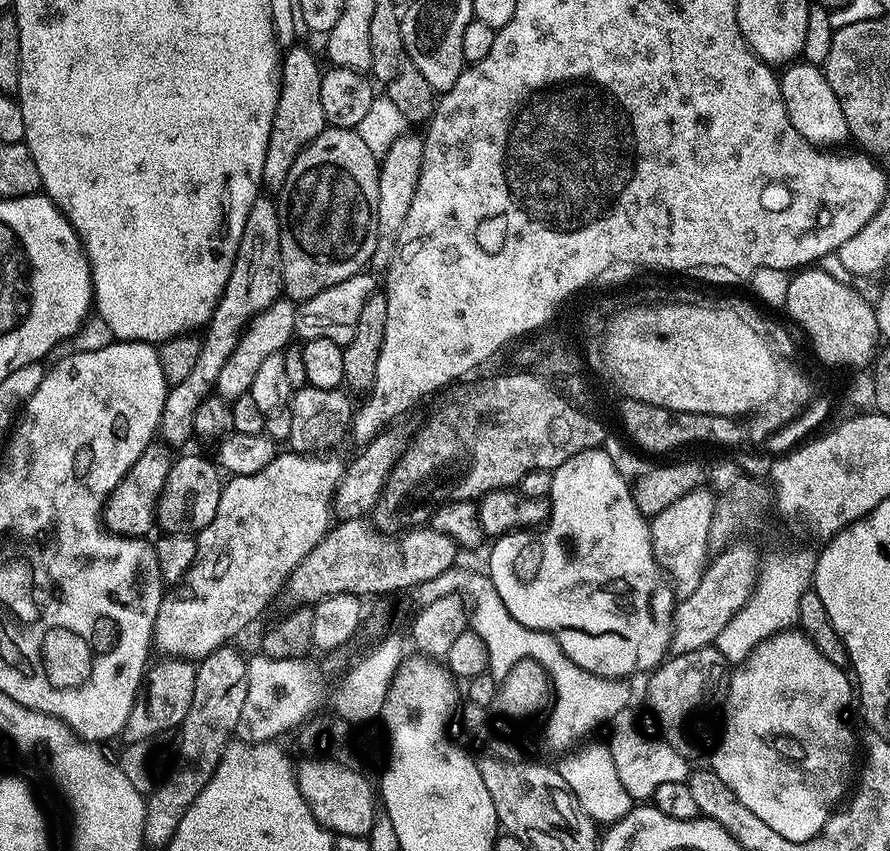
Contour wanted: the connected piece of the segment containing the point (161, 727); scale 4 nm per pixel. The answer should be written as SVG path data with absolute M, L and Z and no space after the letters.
M179 658L161 659L161 664L153 663L144 673L144 682L136 695L130 718L122 733L124 744L152 740L163 732L179 729L194 702L194 678L197 665L190 660Z

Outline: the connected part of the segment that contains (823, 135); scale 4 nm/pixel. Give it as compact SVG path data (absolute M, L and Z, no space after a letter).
M793 62L779 73L778 79L786 114L790 114L790 122L794 122L794 130L798 130L802 138L817 146L836 146L832 144L849 139L846 114L842 114L842 106L838 106L838 98L834 90L830 90L821 65Z

